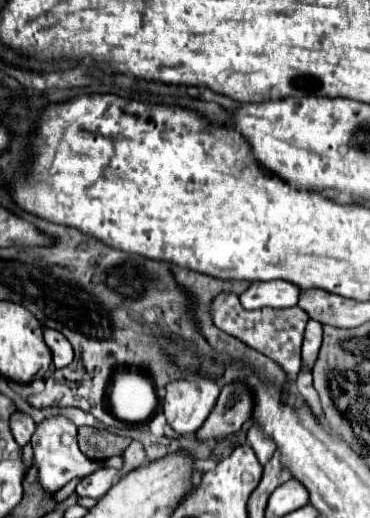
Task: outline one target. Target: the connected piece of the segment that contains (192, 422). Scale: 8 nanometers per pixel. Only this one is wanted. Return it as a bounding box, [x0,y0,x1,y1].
[162,376,218,434]

